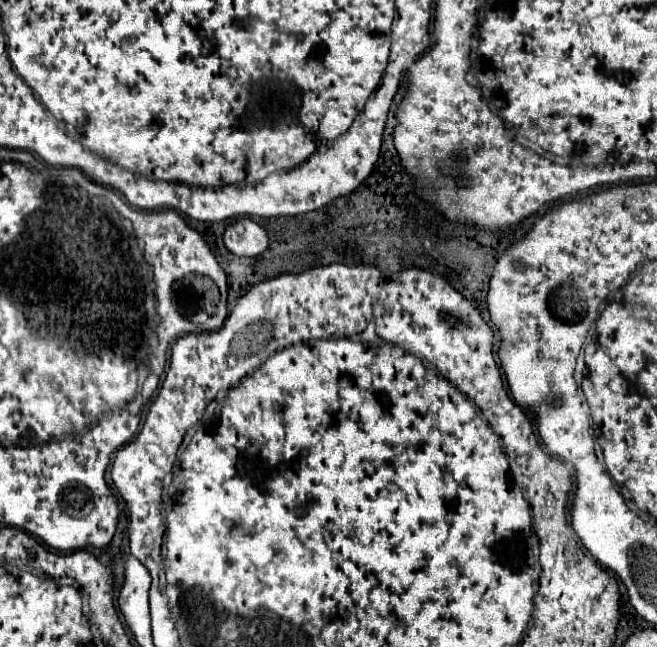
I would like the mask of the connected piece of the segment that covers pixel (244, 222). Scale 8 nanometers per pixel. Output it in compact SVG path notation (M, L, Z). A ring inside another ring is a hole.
M240 218L224 232L226 248L236 256L258 256L268 248L268 232L250 218Z

